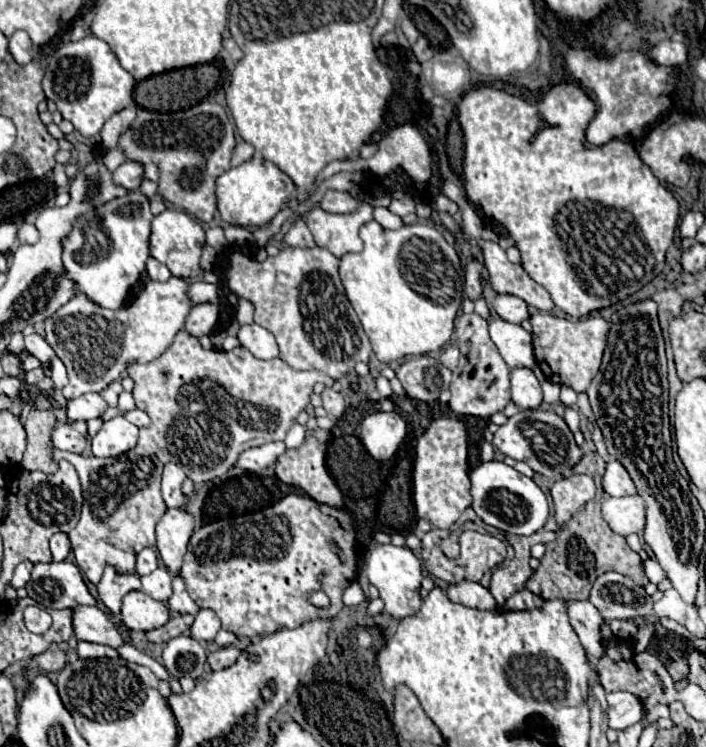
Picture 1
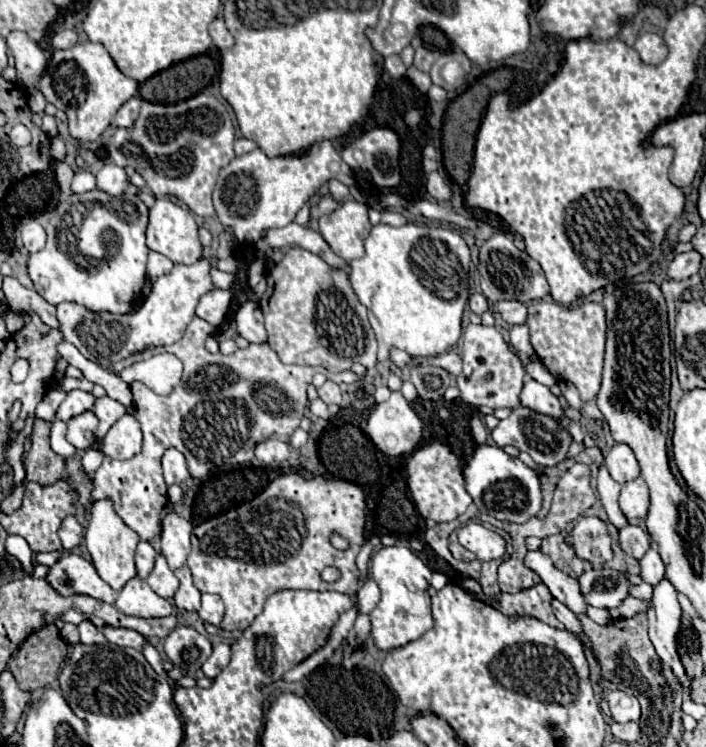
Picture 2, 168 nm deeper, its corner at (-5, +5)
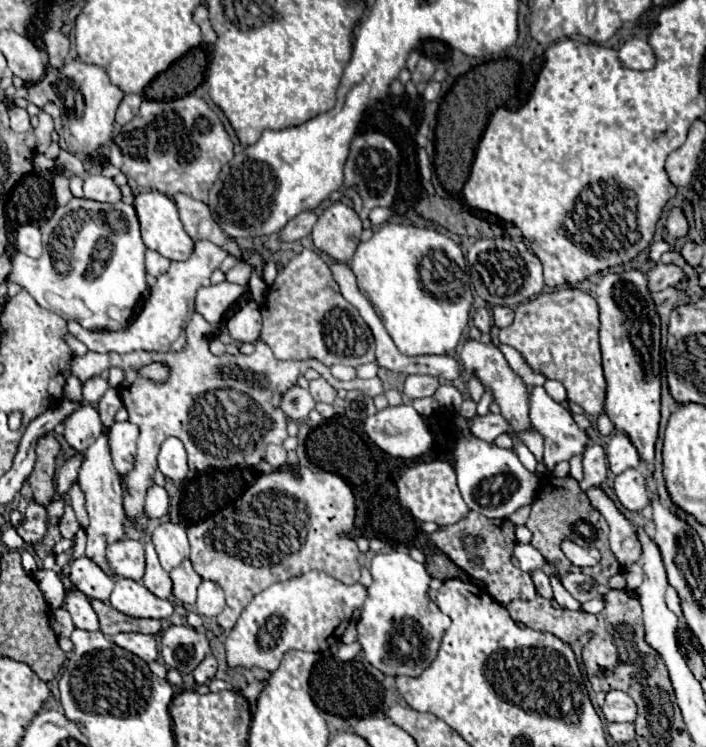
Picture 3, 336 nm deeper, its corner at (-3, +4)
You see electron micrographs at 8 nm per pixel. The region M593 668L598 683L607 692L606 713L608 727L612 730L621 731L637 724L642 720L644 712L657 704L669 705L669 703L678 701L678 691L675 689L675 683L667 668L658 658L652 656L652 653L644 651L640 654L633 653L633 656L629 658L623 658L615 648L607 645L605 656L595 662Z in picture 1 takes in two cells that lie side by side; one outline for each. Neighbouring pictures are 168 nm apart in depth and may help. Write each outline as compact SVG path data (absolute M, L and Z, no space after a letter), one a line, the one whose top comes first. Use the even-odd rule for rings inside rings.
M607 645L605 656L601 657L600 661L595 662L593 668L598 683L602 685L605 692L630 692L630 694L637 696L637 699L640 699L644 712L657 704L669 705L669 703L678 701L678 691L675 689L675 683L667 668L662 665L658 658L652 656L652 653L644 651L640 654L633 653L633 656L629 658L623 658L615 648Z
M626 691L607 693L608 727L621 731L637 724L644 715L643 705L637 696Z

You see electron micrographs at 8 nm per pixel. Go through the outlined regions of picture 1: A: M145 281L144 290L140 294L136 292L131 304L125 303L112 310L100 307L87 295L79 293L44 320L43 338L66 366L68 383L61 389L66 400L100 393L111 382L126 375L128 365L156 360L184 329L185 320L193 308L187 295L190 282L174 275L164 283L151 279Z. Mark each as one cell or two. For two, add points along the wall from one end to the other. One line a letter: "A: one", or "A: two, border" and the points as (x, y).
A: one

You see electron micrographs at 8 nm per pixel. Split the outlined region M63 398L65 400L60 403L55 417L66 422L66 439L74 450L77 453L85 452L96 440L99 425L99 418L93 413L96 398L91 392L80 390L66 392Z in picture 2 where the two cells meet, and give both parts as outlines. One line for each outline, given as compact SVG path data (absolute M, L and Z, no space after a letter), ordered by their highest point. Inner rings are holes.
M80 390L66 392L63 398L65 400L60 403L55 417L64 422L69 421L69 419L77 415L81 415L85 411L93 410L93 404L96 402L96 398L91 392Z
M89 410L69 419L66 425L68 426L67 441L73 445L77 453L82 453L96 440L99 418L93 410Z

